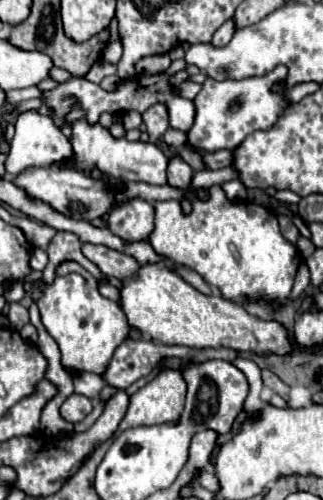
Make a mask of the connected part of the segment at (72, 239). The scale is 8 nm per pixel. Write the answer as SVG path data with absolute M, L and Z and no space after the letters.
M59 231L49 247L47 247L47 255L49 255L49 263L47 267L43 269L43 281L49 285L53 279L55 279L55 269L66 260L73 260L79 263L84 269L86 269L91 275L93 275L98 281L105 278L108 283L121 288L121 281L115 277L109 277L103 274L99 268L91 263L84 255L81 255L81 241L75 233L69 233L69 231Z

